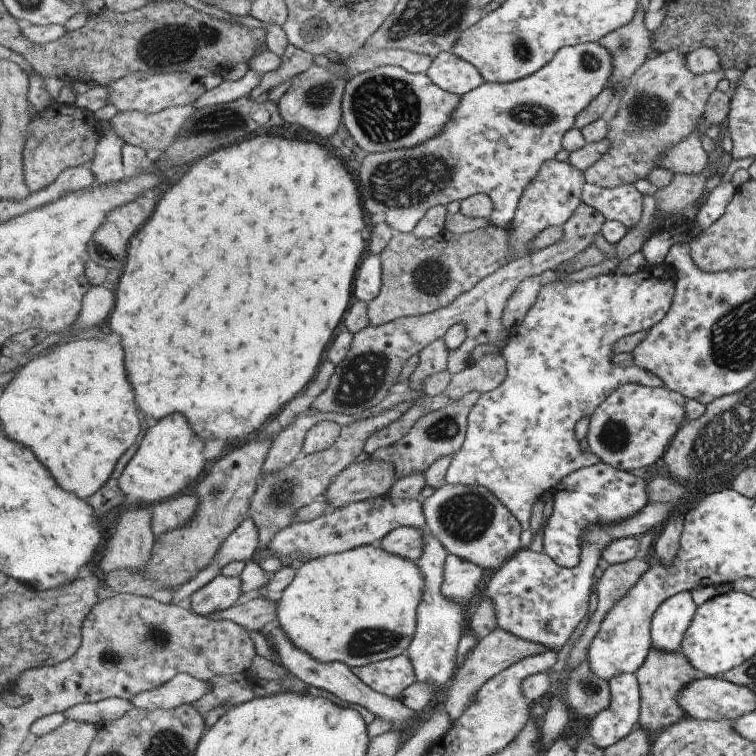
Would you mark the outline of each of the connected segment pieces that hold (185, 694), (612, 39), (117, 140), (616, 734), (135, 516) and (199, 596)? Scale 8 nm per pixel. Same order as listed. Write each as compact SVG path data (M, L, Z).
M182 673L159 688L137 694L131 702L137 709L177 709L182 705L200 701L209 692L211 692L211 684L207 680L199 679L193 674Z
M639 6L628 26L607 34L599 41L613 54L613 79L607 88L611 88L618 97L626 91L632 78L650 58L652 34L647 28L645 16L646 12Z
M112 125L103 132L101 141L97 144L96 158L89 165L97 176L98 184L111 184L127 175L128 170L122 160L125 143Z
M621 674L608 684L613 700L586 728L590 739L603 749L614 746L640 725L643 702L636 674Z
M153 507L123 512L114 536L105 544L100 561L103 574L115 570L139 572L153 558Z
M217 576L197 590L188 600L188 608L197 615L207 617L218 611L232 608L244 598L244 585L239 578Z

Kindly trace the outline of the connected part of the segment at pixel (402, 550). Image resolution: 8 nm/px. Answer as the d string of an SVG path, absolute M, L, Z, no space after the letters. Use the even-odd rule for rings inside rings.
M405 526L397 528L380 543L383 550L397 554L409 560L417 561L423 556L425 550L425 534L419 528Z

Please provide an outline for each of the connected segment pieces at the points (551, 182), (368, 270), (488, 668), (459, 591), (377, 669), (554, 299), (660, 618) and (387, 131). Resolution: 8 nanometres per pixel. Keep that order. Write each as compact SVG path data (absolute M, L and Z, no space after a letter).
M551 161L544 166L540 177L525 190L516 217L513 218L509 227L509 244L513 248L515 259L532 254L525 246L529 246L529 242L533 242L545 228L549 228L549 226L564 227L573 214L580 209L582 204L581 190L583 190L585 183L587 184L587 180L584 172L567 161Z
M370 253L361 264L360 274L357 274L355 299L367 303L373 302L381 293L383 279L384 264L381 255Z
M500 627L493 630L489 636L478 639L476 647L470 652L464 665L457 670L442 703L445 706L445 710L449 712L453 725L461 718L463 710L467 710L471 706L473 698L477 697L477 690L481 690L481 686L484 686L485 682L488 682L491 678L503 672L503 670L510 668L513 664L525 658L543 654L546 651L551 651L551 648L542 646L537 642L531 642L531 640L525 638L519 638L519 636L511 634L509 630Z
M449 554L445 562L445 583L441 586L443 594L451 598L453 602L459 602L461 606L475 605L473 596L477 590L482 590L488 577L487 570L459 558L455 554Z
M407 654L360 669L355 667L352 672L373 691L395 700L401 699L403 690L417 681L416 667Z
M651 267L633 275L610 273L581 282L559 280L547 283L533 308L527 312L525 321L513 331L507 346L502 349L508 367L506 380L495 390L483 393L473 406L464 446L452 457L446 482L485 486L513 512L522 529L531 531L533 506L545 492L551 493L569 474L602 463L590 451L581 450L579 438L575 438L575 424L596 413L619 386L630 383L655 388L665 386L663 379L641 366L617 366L617 362L613 362L613 346L622 337L649 331L659 324L671 306L673 294L674 286L669 286L665 280L665 272L655 280Z
M689 591L670 597L653 618L652 648L663 652L681 652L685 633L695 614L696 604Z
M397 66L357 73L347 84L343 125L367 152L413 148L436 138L448 125L462 96L437 86L428 74L409 73Z

